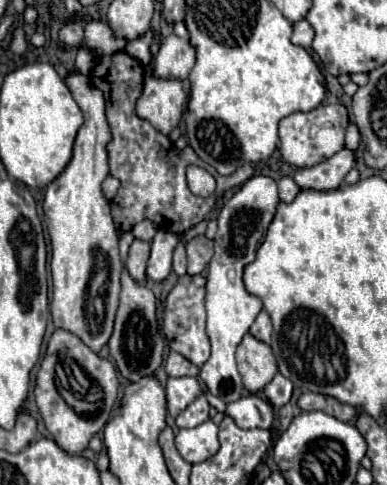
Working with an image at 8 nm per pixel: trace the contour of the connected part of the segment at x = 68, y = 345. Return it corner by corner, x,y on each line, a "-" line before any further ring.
55,330
51,334
45,358
41,360
35,378
35,402
47,430
65,452
81,454
87,448
89,438
103,430
111,418
117,388
119,380
111,360
105,360
89,350
81,338
67,330

